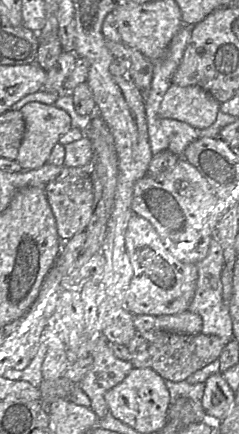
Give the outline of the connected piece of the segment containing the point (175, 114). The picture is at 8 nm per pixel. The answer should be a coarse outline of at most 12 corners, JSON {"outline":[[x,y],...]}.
{"outline":[[199,86],[168,90],[164,118],[207,129],[221,104]]}

